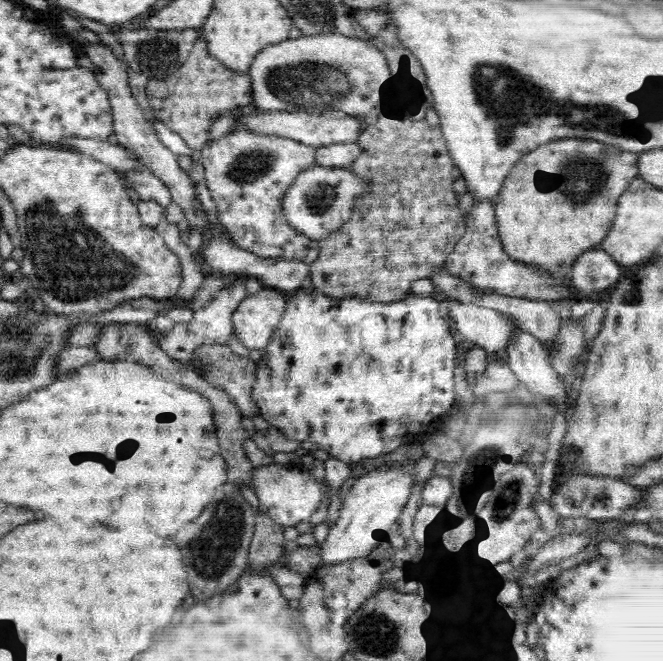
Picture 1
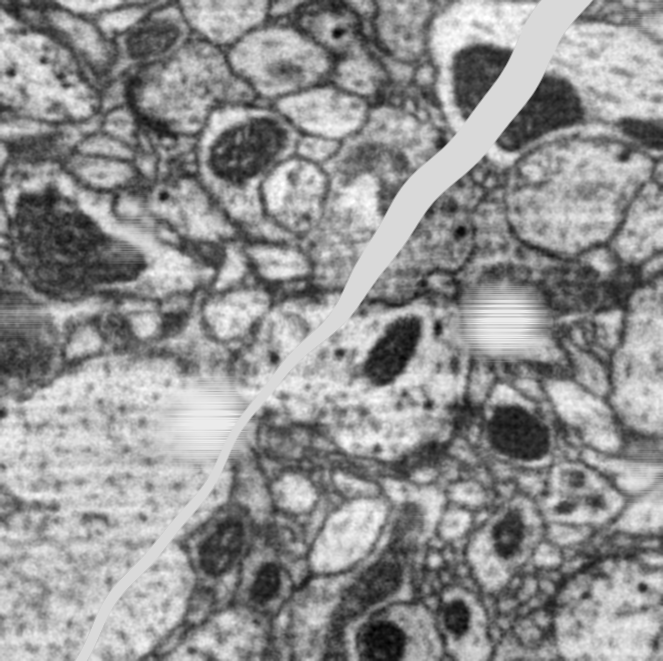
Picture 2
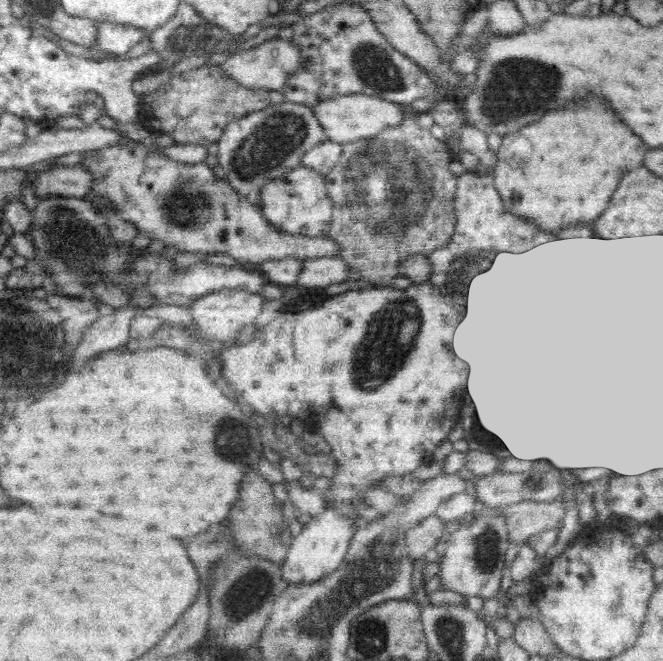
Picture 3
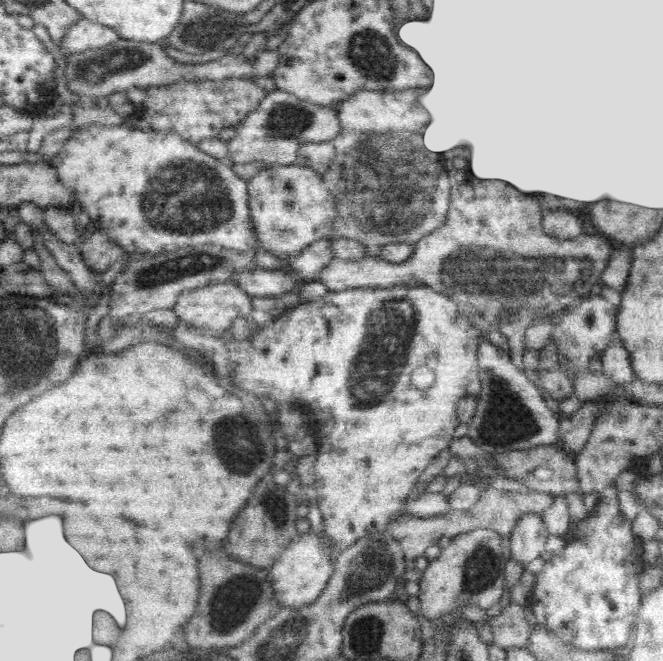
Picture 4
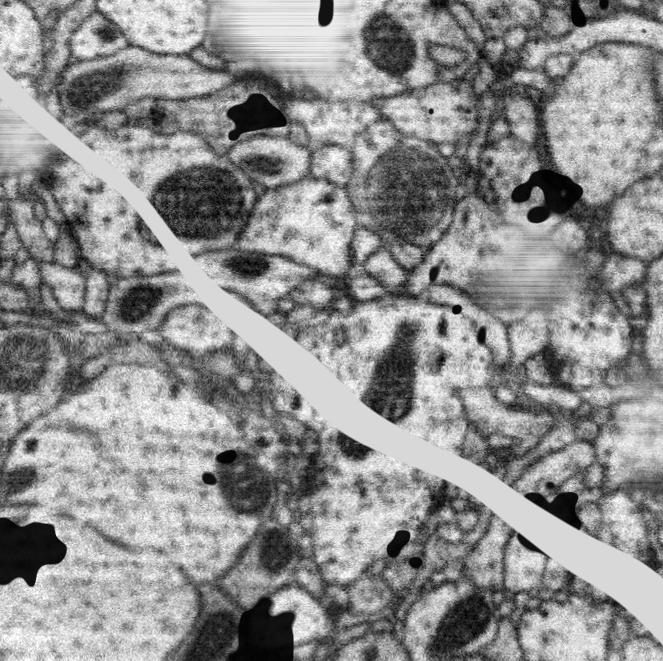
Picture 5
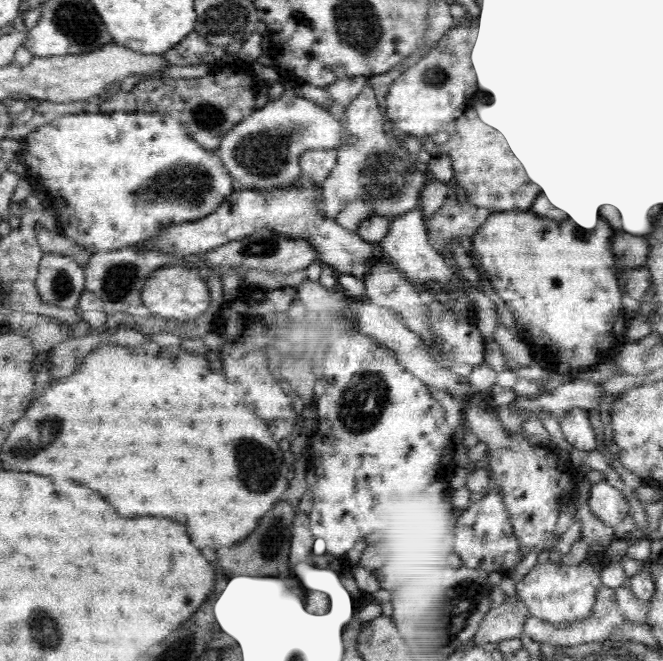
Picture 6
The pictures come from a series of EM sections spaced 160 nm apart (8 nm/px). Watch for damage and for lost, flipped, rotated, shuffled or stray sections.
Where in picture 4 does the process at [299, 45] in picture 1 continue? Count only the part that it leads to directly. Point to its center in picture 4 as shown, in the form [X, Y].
[119, 67]

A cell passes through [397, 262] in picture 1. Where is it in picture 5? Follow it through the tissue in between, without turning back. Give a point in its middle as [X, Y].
[403, 188]

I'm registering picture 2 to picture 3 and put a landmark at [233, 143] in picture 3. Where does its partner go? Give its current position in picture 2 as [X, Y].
[221, 134]

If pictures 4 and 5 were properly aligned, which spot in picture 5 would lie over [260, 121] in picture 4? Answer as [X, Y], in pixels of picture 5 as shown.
[279, 132]

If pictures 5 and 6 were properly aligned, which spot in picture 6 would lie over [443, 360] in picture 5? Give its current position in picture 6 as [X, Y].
[426, 349]

